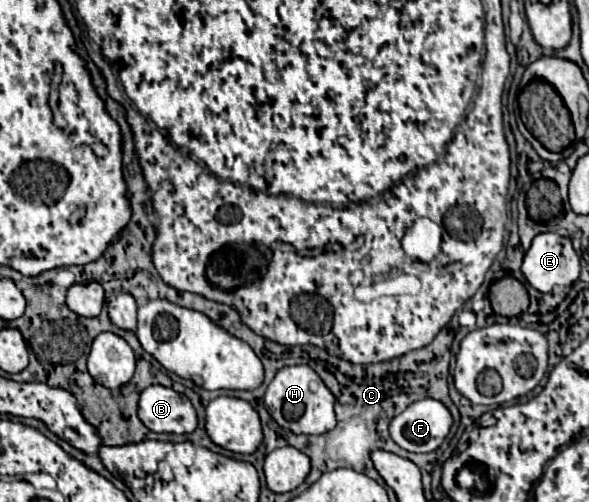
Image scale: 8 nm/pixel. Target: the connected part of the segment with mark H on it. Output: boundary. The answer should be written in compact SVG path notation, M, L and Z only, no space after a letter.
M306 364L284 366L282 370L278 370L264 394L264 406L268 408L270 416L282 428L292 430L294 434L324 434L332 430L336 426L334 402L336 398L326 388L322 378Z

